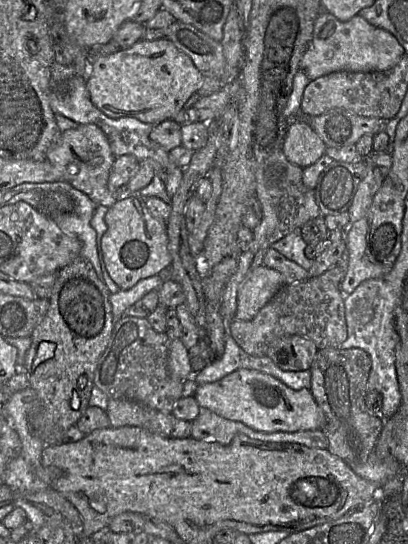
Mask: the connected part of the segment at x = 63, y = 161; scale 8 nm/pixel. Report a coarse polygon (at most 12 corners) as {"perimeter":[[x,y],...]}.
{"perimeter":[[94,124],[62,132],[46,159],[97,205],[124,196],[108,188],[115,156]]}

